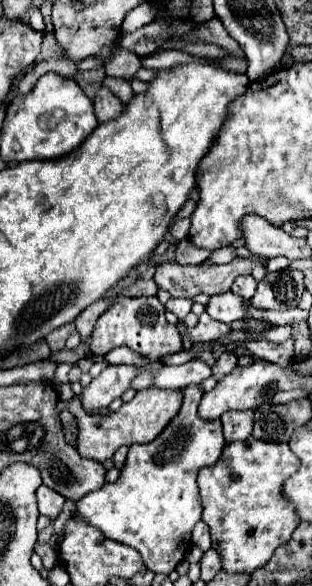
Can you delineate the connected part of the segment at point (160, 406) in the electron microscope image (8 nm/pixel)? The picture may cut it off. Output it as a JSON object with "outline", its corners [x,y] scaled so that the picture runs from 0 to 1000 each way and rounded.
{"outline":[[[474,660],[474,664],[442,667],[423,684],[397,688],[385,695],[385,701],[340,705],[340,708],[321,708],[321,705],[288,708],[256,695],[256,679],[250,676],[231,677],[218,684],[218,698],[250,715],[250,729],[256,729],[244,766],[250,766],[256,780],[333,790],[340,783],[359,783],[372,766],[391,759],[481,756],[487,749],[500,749],[513,742],[513,735],[538,725],[538,718],[577,701],[577,691],[583,691],[577,667],[545,667],[545,664],[526,667],[526,664]]]}

